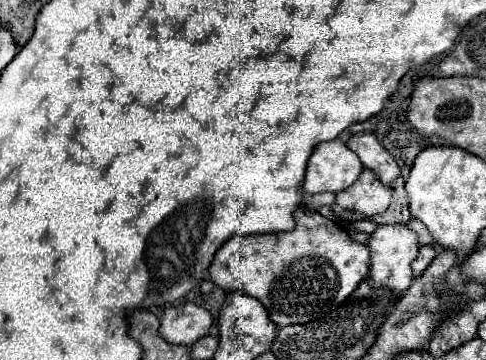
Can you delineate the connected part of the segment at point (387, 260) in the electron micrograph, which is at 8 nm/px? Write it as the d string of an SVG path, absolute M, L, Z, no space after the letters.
M379 225L377 231L371 233L367 247L371 251L371 267L367 281L373 287L385 287L393 293L403 293L413 281L411 261L417 257L419 251L419 241L415 231L411 231L407 225Z

